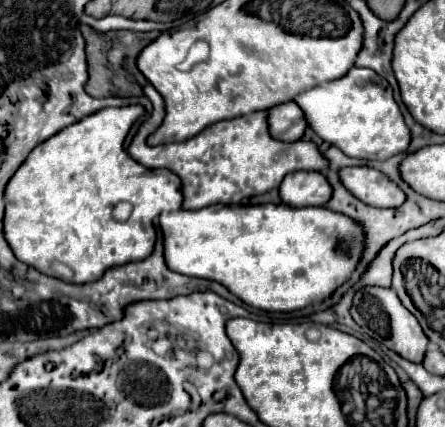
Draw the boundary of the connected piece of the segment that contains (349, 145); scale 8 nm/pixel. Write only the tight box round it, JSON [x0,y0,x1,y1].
[295,67,411,161]

